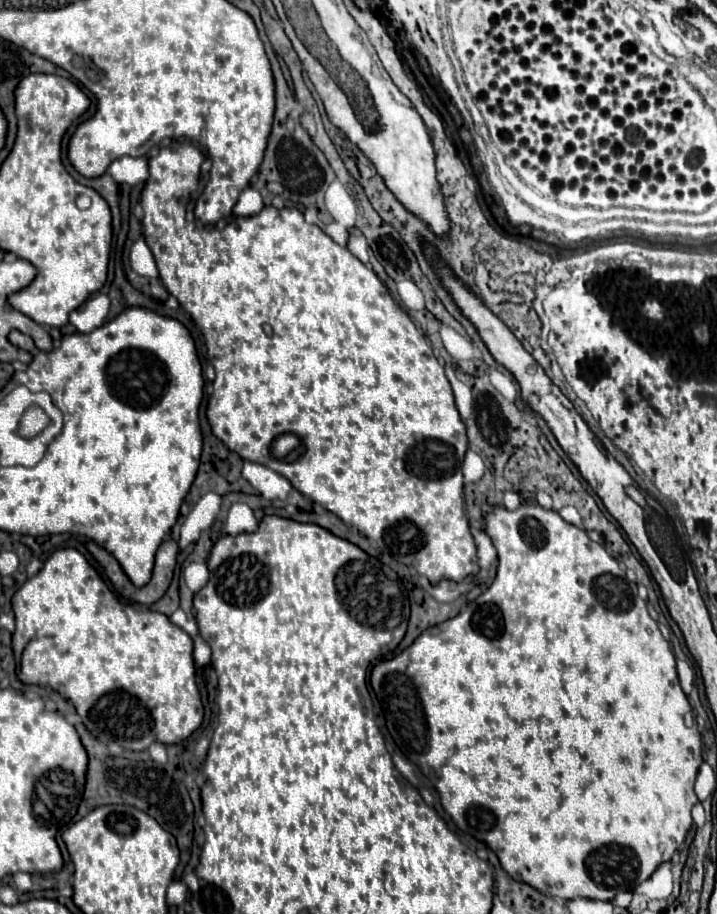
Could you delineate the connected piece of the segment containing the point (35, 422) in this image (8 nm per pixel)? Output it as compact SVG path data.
M38 407L29 408L22 416L18 435L24 439L34 439L50 422L50 418Z

